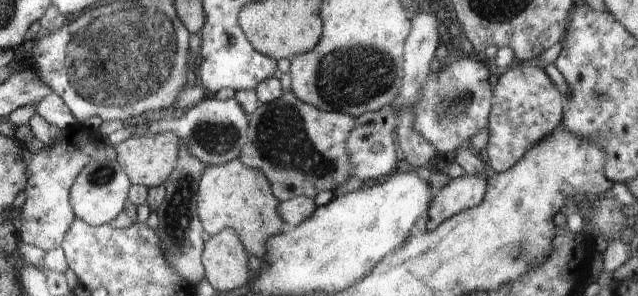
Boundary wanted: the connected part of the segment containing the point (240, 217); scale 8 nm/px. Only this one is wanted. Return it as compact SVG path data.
M239 158L204 168L197 192L197 215L203 230L214 236L232 227L240 234L249 253L264 259L268 255L268 240L285 229L280 213L276 212L280 201L274 198L268 178L261 170L246 166Z

